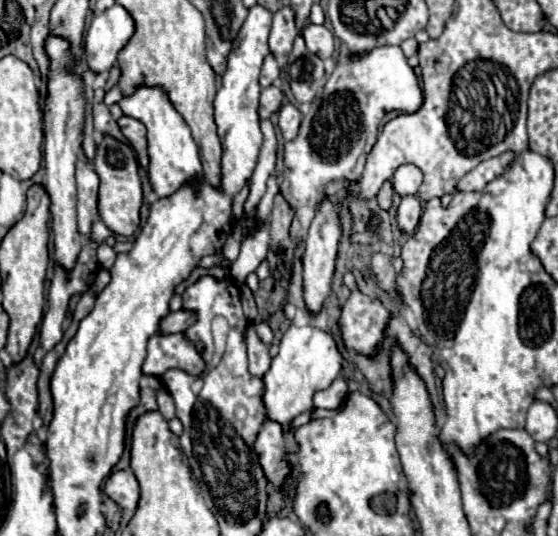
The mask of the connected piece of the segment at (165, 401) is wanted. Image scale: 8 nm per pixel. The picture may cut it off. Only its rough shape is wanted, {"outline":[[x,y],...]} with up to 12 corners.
{"outline":[[165,388],[157,392],[159,412],[175,418],[175,402]]}

